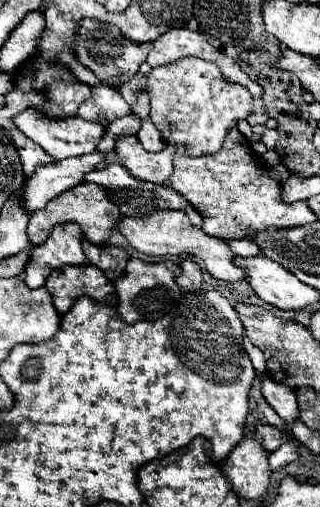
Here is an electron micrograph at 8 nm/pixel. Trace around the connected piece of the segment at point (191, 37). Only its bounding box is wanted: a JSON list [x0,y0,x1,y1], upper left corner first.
[147,28,261,98]

